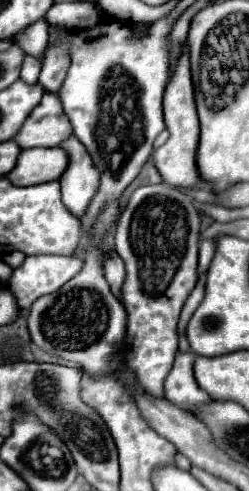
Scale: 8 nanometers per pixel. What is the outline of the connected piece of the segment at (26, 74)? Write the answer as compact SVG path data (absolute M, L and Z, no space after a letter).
M27 55L25 61L23 61L23 69L21 69L21 79L27 81L27 83L37 83L37 77L39 77L39 71L41 71L41 61Z

